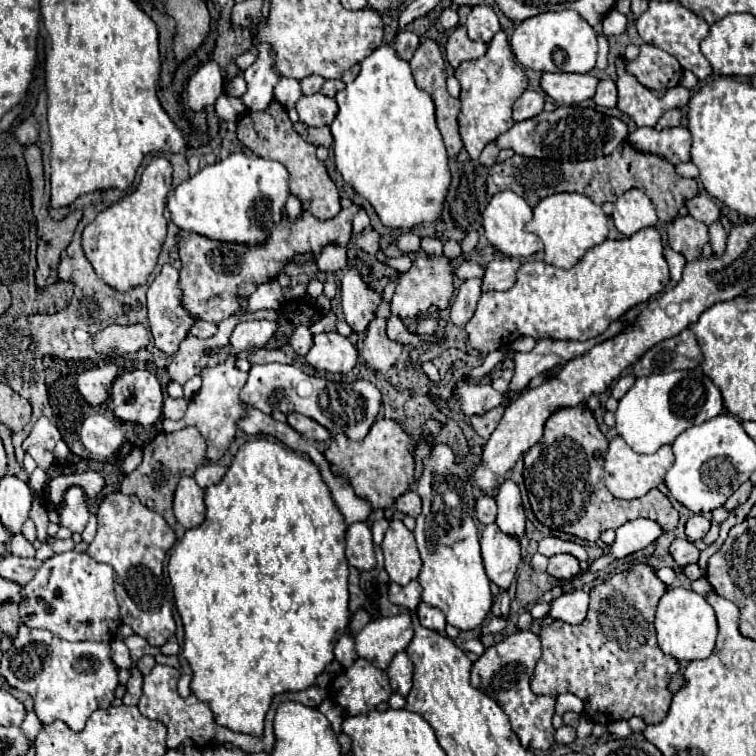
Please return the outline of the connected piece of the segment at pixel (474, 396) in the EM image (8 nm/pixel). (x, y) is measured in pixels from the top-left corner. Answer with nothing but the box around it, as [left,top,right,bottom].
[454,380,502,416]

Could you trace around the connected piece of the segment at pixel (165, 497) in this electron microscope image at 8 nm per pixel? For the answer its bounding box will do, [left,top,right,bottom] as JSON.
[120,426,206,528]

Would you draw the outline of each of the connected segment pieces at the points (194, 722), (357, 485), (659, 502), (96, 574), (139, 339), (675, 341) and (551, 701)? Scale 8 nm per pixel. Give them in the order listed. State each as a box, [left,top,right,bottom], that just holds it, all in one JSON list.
[[138,664,326,752],[324,420,416,510],[524,404,678,544],[20,552,122,642],[93,324,150,356],[632,328,702,378],[472,630,556,750]]

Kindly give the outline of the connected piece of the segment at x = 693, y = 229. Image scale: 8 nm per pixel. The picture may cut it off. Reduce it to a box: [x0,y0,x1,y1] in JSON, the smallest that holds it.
[668,216,708,260]

